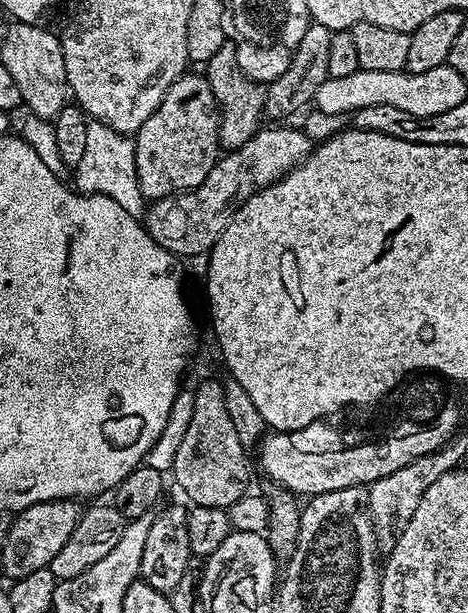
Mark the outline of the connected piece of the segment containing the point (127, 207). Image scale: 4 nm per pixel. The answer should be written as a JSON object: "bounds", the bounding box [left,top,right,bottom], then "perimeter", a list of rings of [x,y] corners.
{"bounds":[73,121,144,216],"perimeter":[[[97,121],[87,122],[88,138],[84,148],[84,157],[80,157],[80,165],[73,172],[73,182],[77,190],[84,195],[103,195],[112,197],[120,209],[129,215],[141,216],[144,211],[144,200],[138,188],[136,177],[136,153],[134,141],[129,135],[122,135],[108,125]]]}

